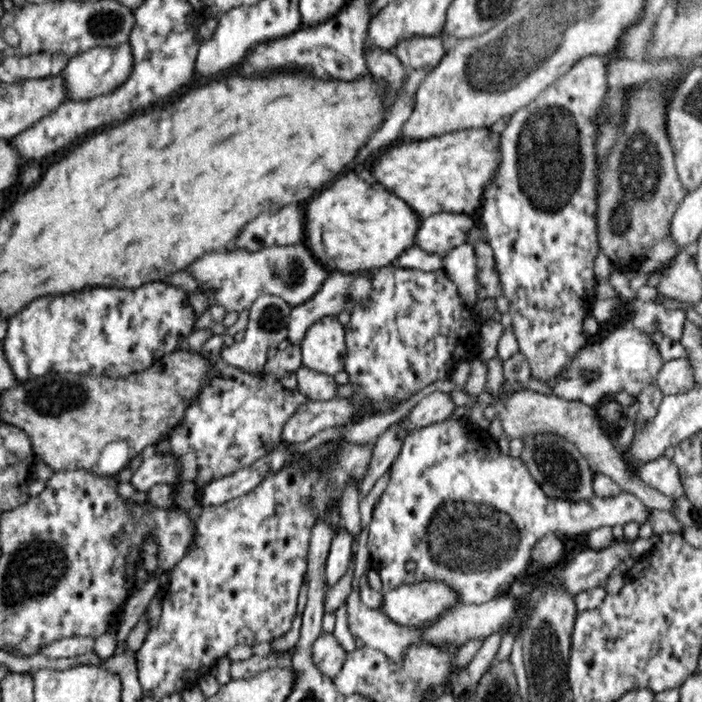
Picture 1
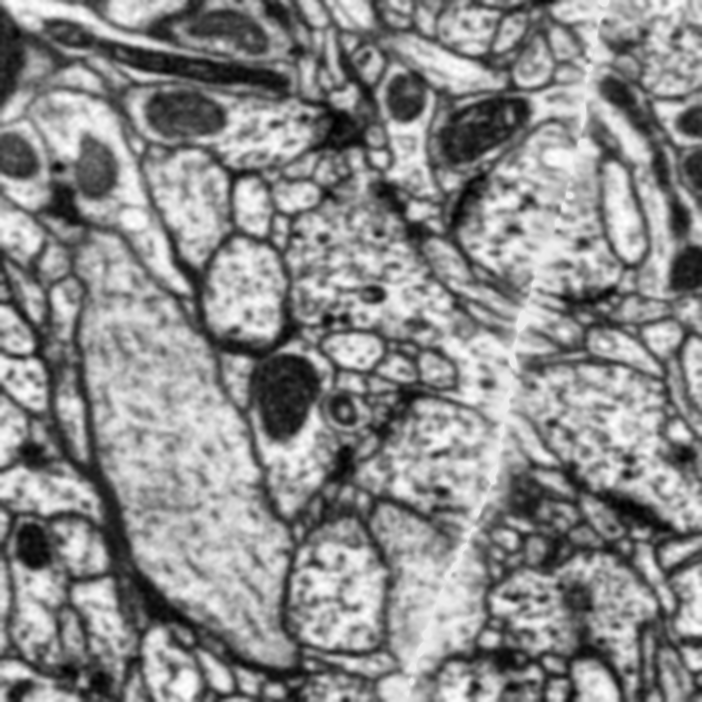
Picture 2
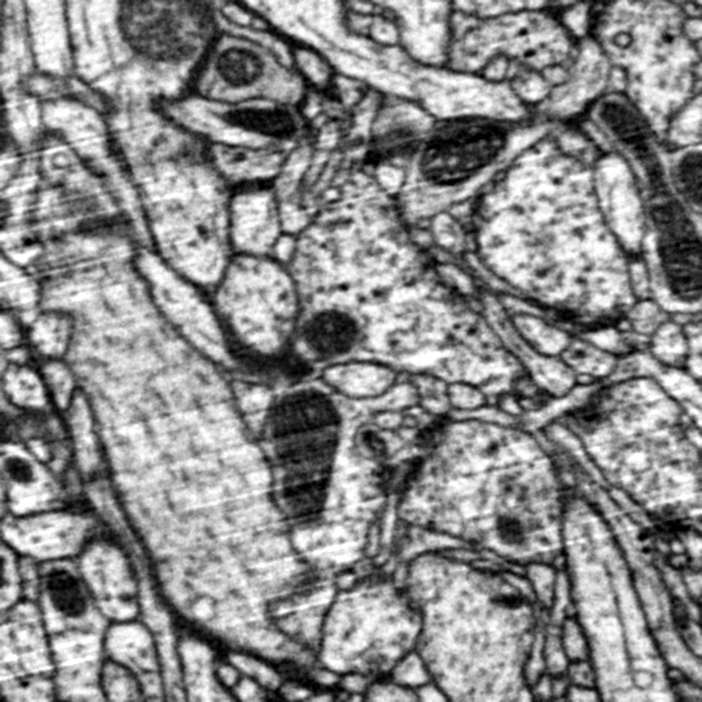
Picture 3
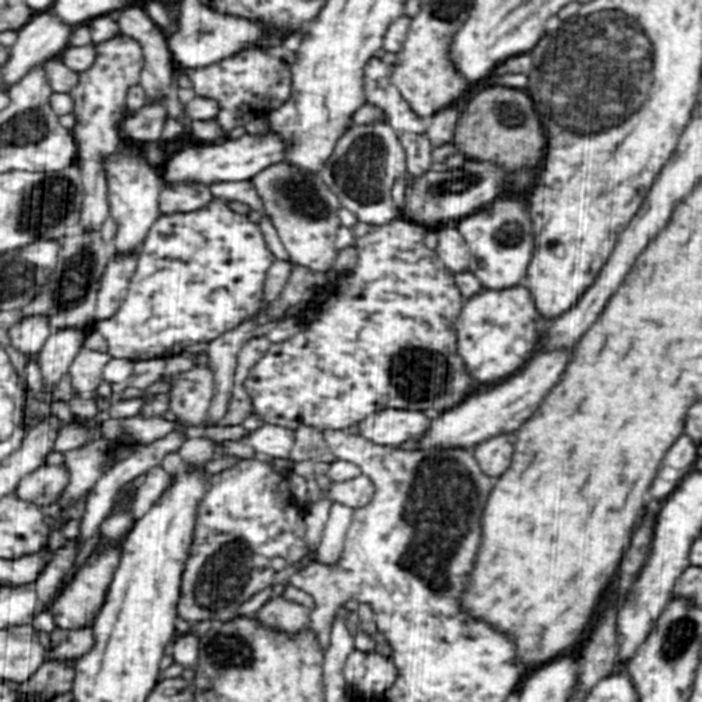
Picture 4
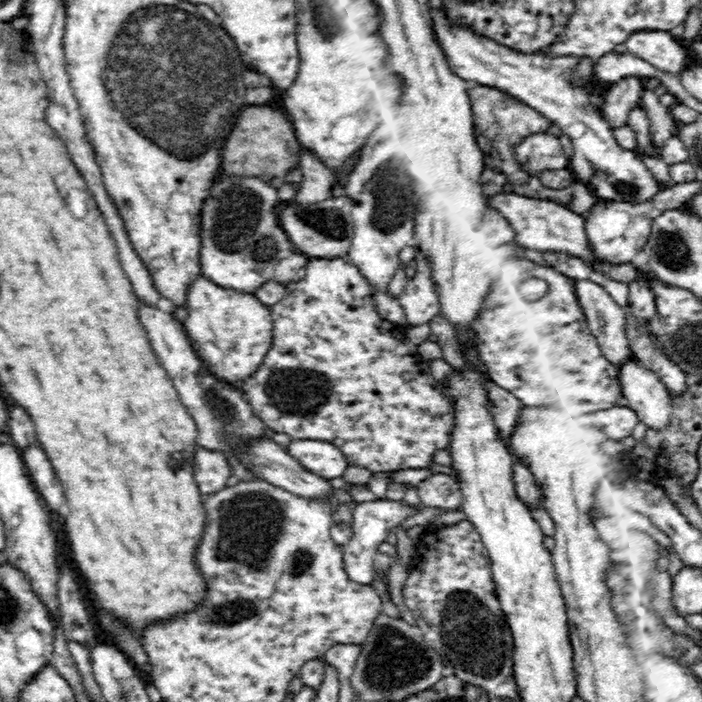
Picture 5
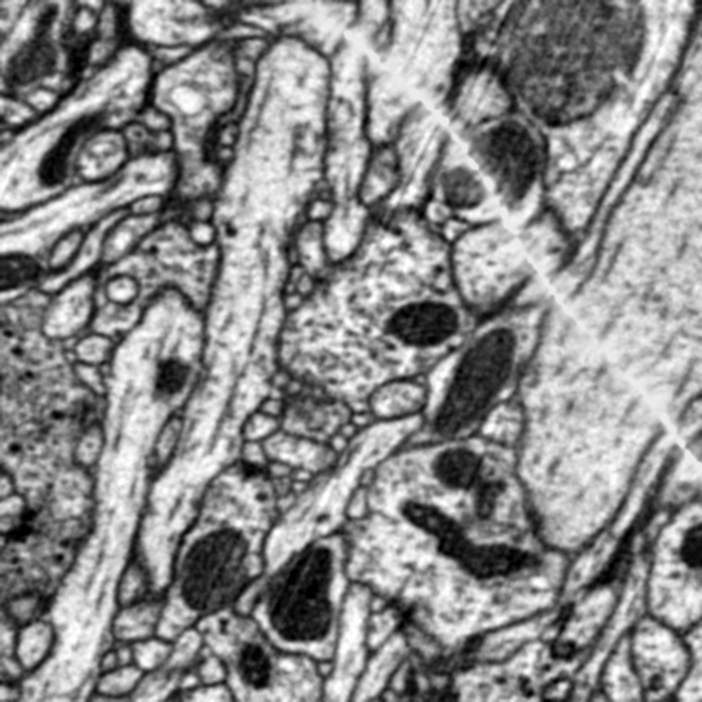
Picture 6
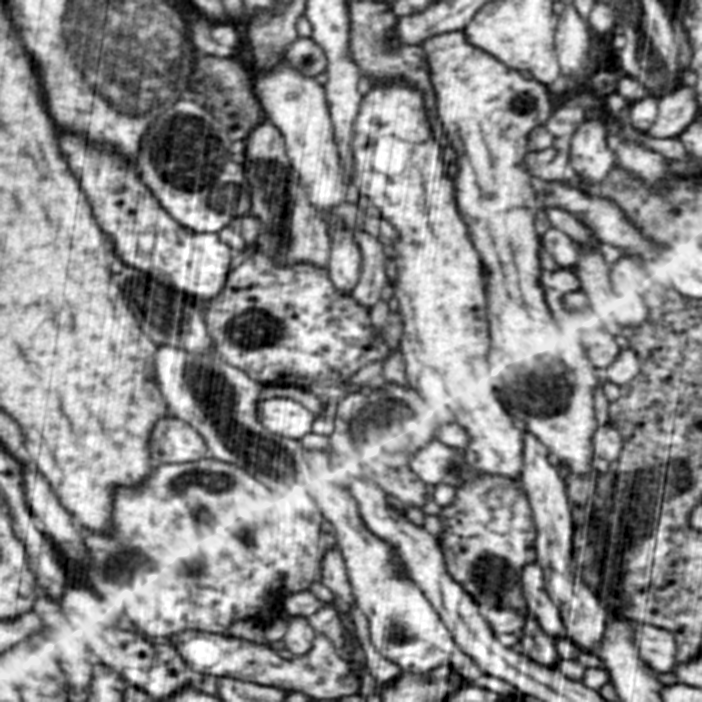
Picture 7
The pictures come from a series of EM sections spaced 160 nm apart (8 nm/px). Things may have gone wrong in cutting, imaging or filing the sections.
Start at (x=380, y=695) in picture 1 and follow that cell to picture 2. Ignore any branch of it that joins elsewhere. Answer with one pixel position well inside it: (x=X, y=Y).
(x=689, y=310)

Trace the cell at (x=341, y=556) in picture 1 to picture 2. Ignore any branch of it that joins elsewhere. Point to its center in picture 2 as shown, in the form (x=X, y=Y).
(x=613, y=345)

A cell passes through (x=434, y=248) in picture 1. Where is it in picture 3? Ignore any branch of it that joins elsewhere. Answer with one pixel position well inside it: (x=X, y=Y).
(x=256, y=228)

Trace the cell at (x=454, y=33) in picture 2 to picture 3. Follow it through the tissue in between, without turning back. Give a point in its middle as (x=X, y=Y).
(x=537, y=39)

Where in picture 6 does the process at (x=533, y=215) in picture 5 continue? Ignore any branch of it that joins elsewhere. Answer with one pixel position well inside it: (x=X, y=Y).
(x=7, y=259)

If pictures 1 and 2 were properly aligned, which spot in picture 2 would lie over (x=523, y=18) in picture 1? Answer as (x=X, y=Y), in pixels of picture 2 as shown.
(x=46, y=134)

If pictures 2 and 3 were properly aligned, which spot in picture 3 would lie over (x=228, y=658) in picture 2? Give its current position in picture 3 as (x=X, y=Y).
(x=278, y=691)

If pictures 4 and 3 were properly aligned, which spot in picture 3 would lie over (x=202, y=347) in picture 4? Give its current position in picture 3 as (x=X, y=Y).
(x=543, y=313)

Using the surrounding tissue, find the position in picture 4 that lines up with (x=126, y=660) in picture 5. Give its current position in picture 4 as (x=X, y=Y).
(x=557, y=659)

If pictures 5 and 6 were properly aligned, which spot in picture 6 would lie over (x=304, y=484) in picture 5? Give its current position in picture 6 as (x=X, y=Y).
(x=401, y=421)

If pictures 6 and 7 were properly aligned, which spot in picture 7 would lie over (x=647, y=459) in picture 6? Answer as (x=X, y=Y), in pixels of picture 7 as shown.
(x=42, y=471)

